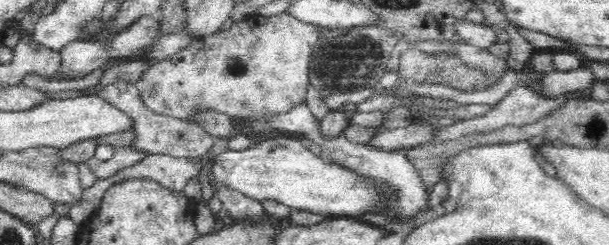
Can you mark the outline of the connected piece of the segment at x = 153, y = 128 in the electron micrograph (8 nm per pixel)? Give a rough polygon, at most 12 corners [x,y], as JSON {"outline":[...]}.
{"outline":[[134,84],[44,92],[96,95],[136,119],[129,150],[202,160],[215,138],[190,120],[153,113]]}

